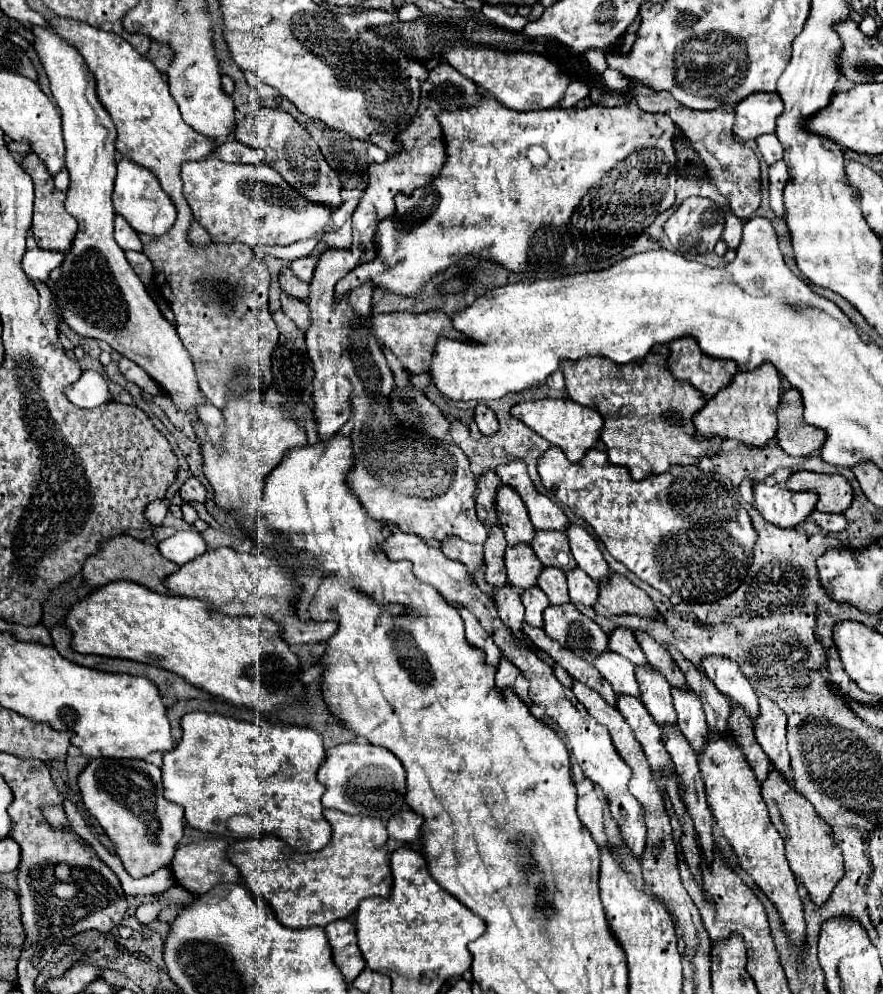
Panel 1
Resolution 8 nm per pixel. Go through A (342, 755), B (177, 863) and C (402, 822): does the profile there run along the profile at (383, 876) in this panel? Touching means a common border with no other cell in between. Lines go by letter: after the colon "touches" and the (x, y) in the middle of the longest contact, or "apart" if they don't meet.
A: touches (355, 814)
B: touches (231, 863)
C: touches (386, 830)

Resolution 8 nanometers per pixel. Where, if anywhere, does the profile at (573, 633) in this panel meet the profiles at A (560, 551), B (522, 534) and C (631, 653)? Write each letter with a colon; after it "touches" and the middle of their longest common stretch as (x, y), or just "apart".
A: apart
B: apart
C: touches (608, 642)

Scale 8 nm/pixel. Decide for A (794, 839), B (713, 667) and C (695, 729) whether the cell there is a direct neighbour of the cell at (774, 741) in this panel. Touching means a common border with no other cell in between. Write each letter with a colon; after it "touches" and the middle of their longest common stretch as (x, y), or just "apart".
A: touches (780, 773)
B: touches (759, 708)
C: apart

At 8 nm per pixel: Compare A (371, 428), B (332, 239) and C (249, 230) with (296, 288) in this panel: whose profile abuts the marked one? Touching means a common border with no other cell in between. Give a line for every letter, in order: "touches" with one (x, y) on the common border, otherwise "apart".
A: touches (309, 292)
B: apart
C: apart

